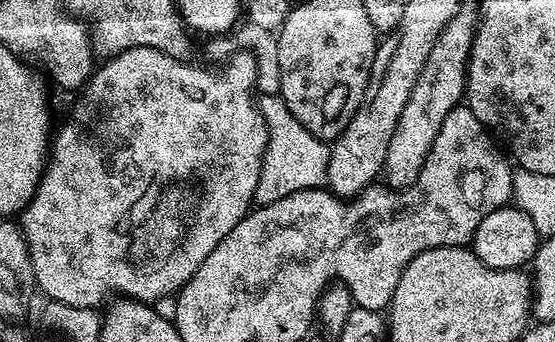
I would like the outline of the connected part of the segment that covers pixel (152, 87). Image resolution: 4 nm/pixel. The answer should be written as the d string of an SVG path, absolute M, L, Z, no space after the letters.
M150 47L124 49L118 56L105 60L103 64L101 64L104 66L101 67L100 65L99 68L93 72L87 84L84 85L82 92L76 97L81 96L77 99L76 106L73 107L72 114L68 117L68 122L66 122L57 133L55 130L54 136L50 141L50 156L48 164L44 168L42 184L36 188L35 195L32 196L31 201L28 202L28 206L22 210L22 214L18 219L18 224L24 231L24 238L28 244L28 250L30 251L30 263L32 264L32 275L35 284L38 286L39 292L41 289L41 291L48 296L47 300L49 302L57 301L58 303L66 303L70 307L96 309L105 304L104 296L106 296L107 293L116 293L112 295L130 297L134 301L142 301L145 303L160 303L156 301L162 300L163 297L169 296L168 298L171 298L173 295L179 293L181 287L192 278L194 271L198 271L198 267L202 267L202 259L206 259L206 255L210 255L210 251L214 251L214 247L218 247L218 243L222 243L222 239L226 239L226 235L230 235L230 231L234 231L236 224L253 208L256 199L258 179L260 178L260 168L264 162L264 152L268 146L268 128L260 114L257 98L254 96L254 90L256 89L256 58L251 52L236 54L232 57L231 61L221 64L219 67L212 67L216 69L207 69L204 65L192 64L193 63L189 63L188 61L179 61L177 57L171 57L162 51L151 49Z

